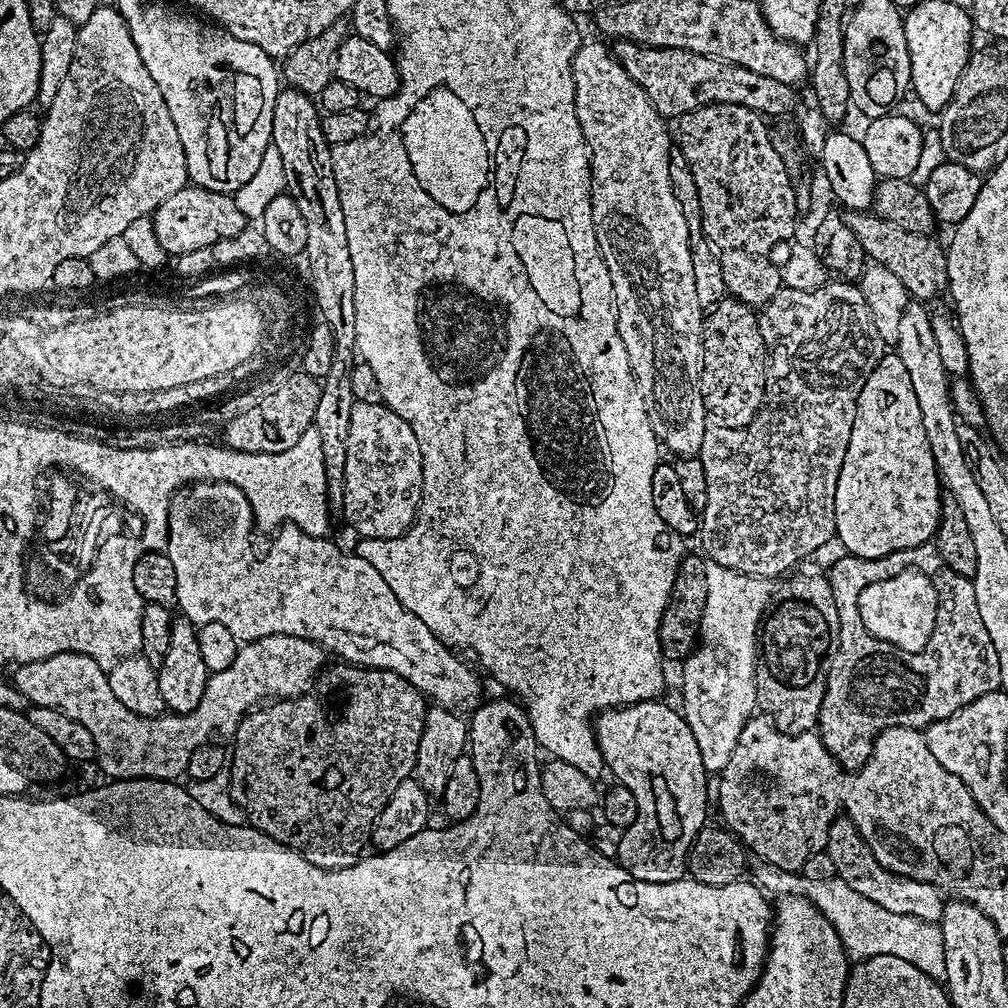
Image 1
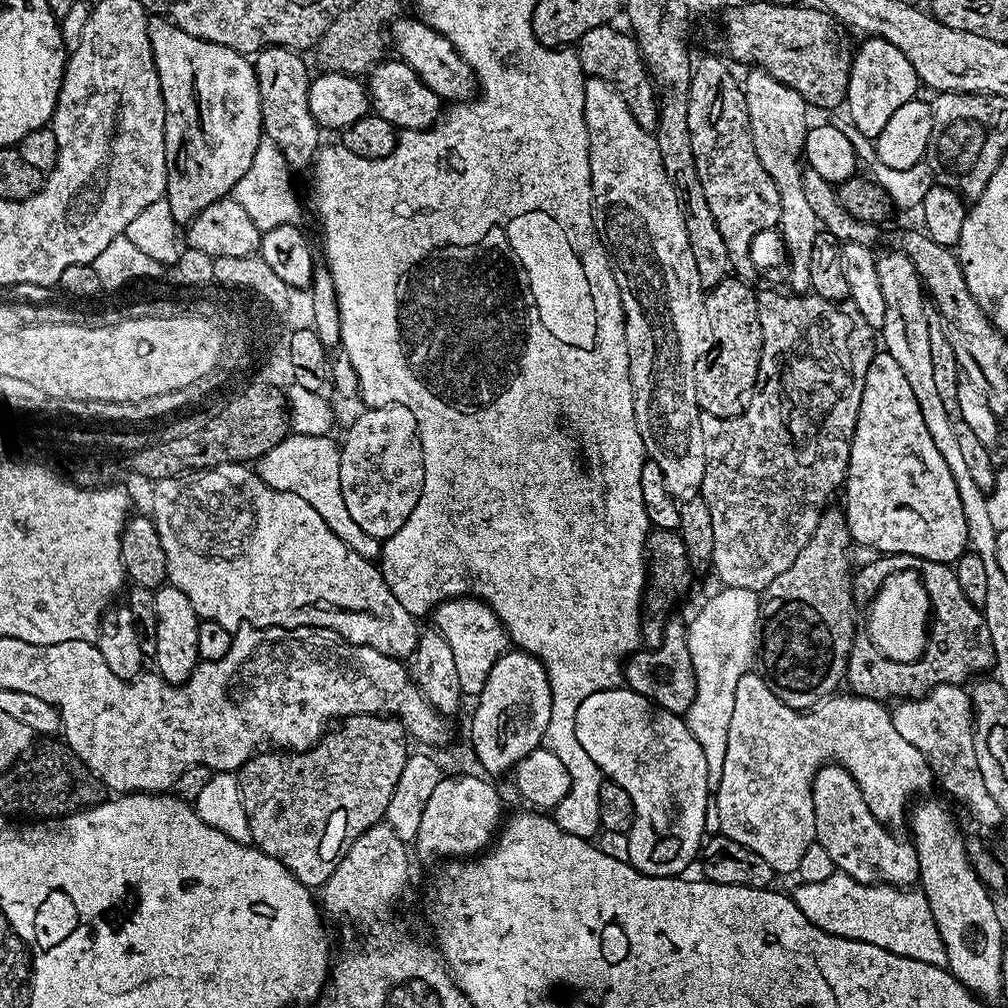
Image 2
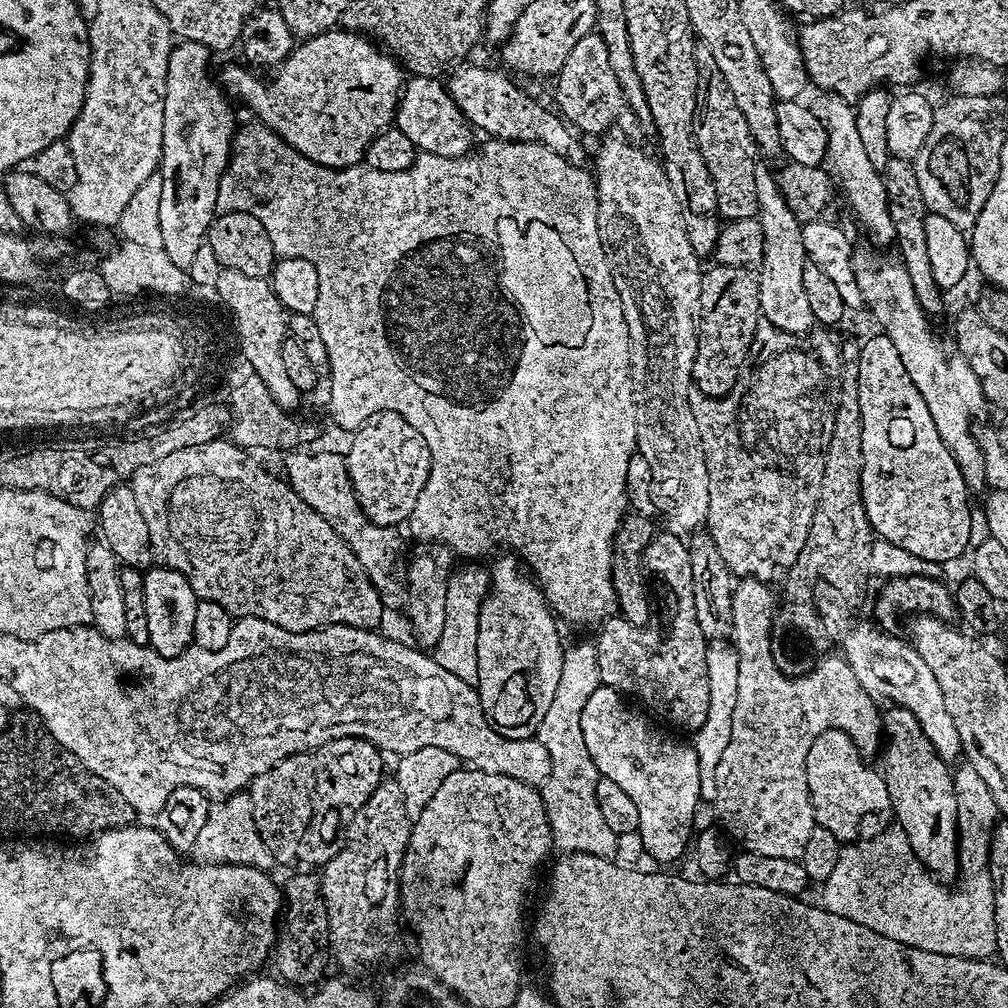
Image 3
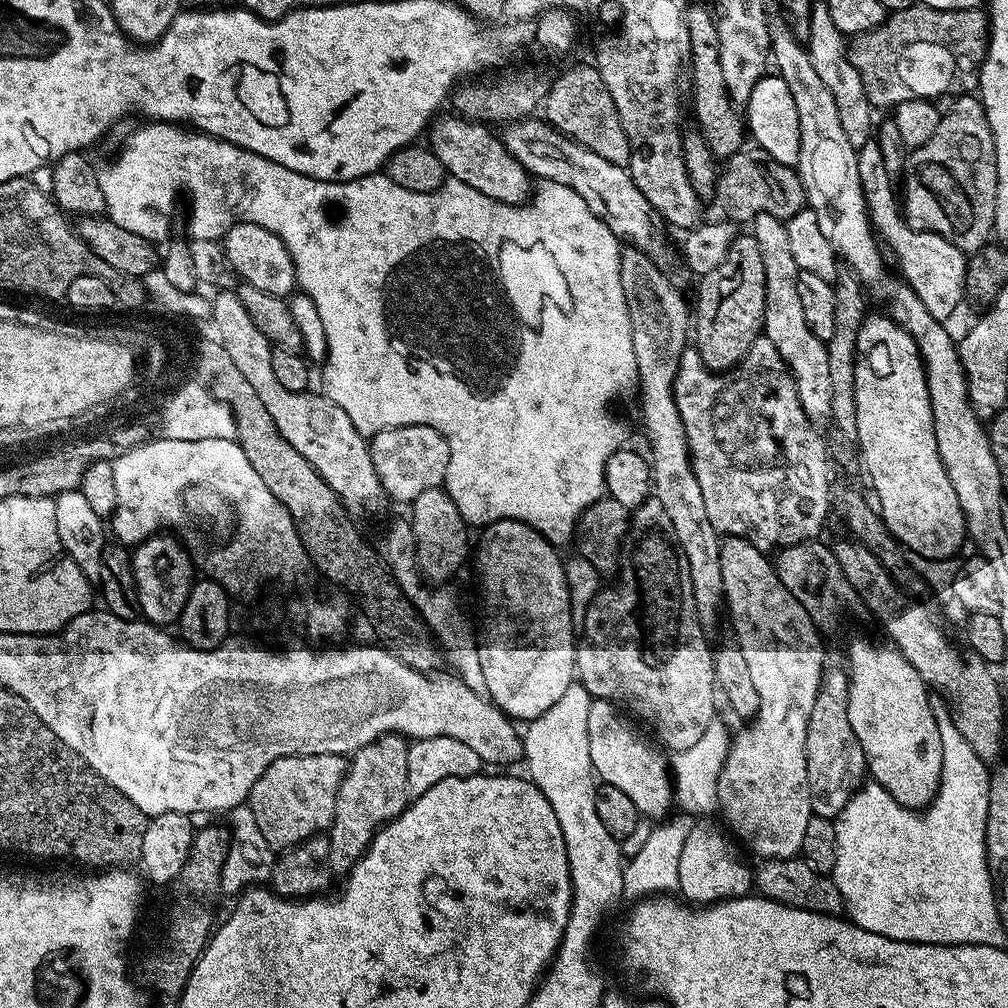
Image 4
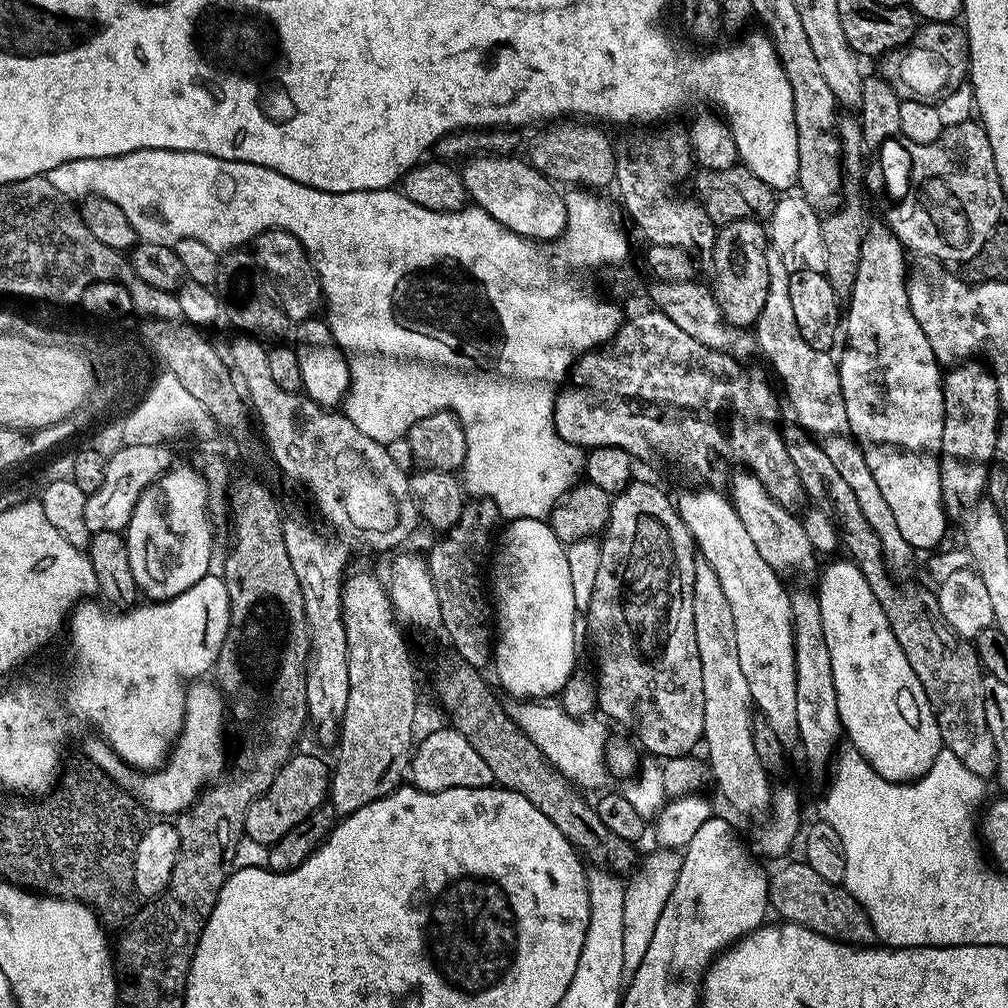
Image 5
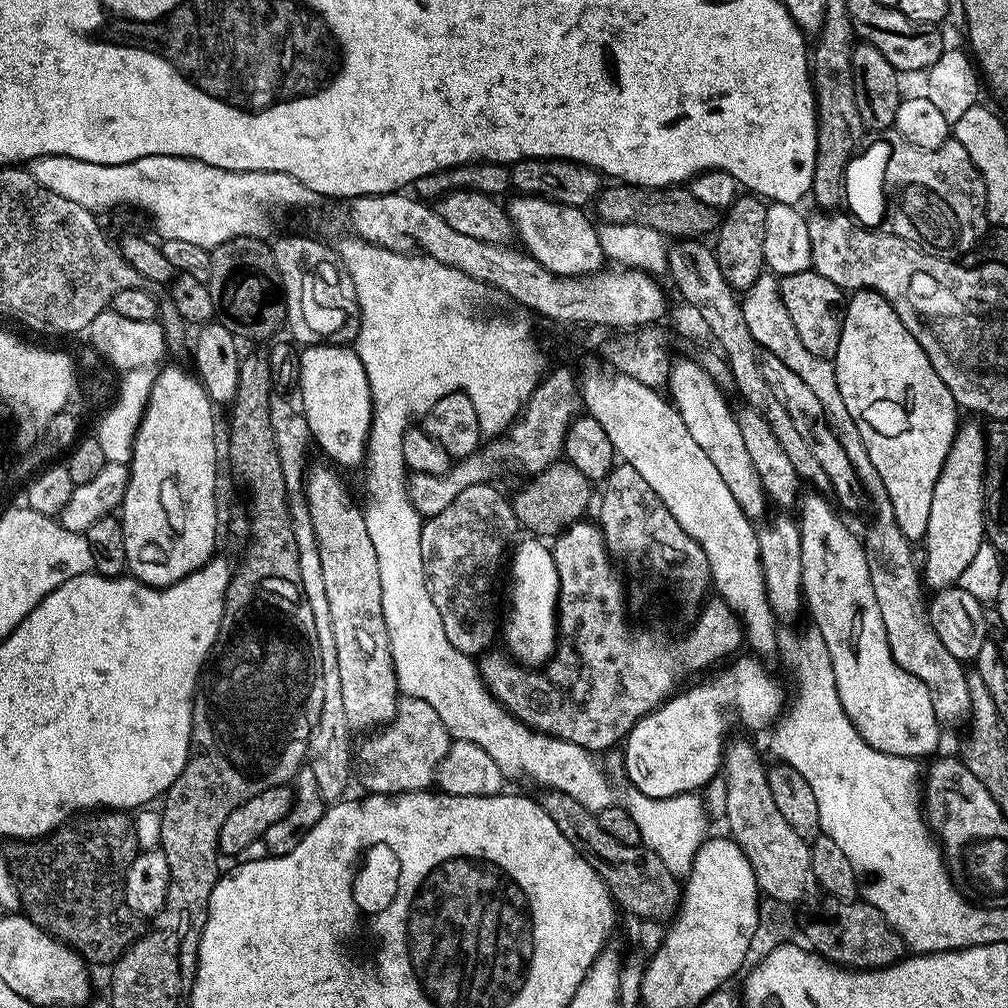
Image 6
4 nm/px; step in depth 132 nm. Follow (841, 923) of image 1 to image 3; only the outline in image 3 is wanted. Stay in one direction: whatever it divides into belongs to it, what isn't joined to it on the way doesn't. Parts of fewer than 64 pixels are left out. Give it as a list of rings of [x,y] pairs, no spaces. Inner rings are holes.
[[[961,766],[954,772],[954,790],[956,791],[956,802],[958,812],[958,822],[956,830],[960,833],[960,871],[958,873],[958,883],[953,892],[947,892],[947,887],[941,886],[941,883],[927,872],[924,865],[920,863],[919,858],[912,852],[912,848],[908,845],[908,835],[901,832],[899,827],[888,826],[876,833],[874,836],[861,838],[855,842],[848,842],[841,847],[838,863],[834,865],[834,871],[831,872],[830,878],[822,881],[824,888],[820,892],[819,903],[827,912],[834,914],[842,914],[842,918],[850,918],[850,922],[858,922],[858,926],[866,926],[870,930],[878,930],[878,934],[886,934],[886,938],[894,938],[894,942],[902,942],[906,946],[914,946],[918,950],[930,950],[930,954],[946,954],[947,956],[965,956],[968,960],[987,960],[995,957],[996,943],[994,942],[994,890],[990,882],[990,870],[988,869],[988,844],[992,840],[992,829],[998,820],[996,803],[994,802],[994,794],[990,794],[990,790],[986,790],[986,782],[982,782],[982,778],[978,778],[978,770]]]

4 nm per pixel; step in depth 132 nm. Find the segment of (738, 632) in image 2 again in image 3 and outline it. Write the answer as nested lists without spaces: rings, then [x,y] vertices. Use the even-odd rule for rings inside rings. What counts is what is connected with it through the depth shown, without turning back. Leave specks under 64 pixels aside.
[[[728,642],[709,643],[706,654],[706,670],[710,678],[710,710],[706,710],[706,722],[695,729],[694,747],[700,767],[700,794],[705,801],[716,799],[716,771],[718,762],[730,742],[730,725],[734,722],[734,705],[738,703],[738,654]]]

